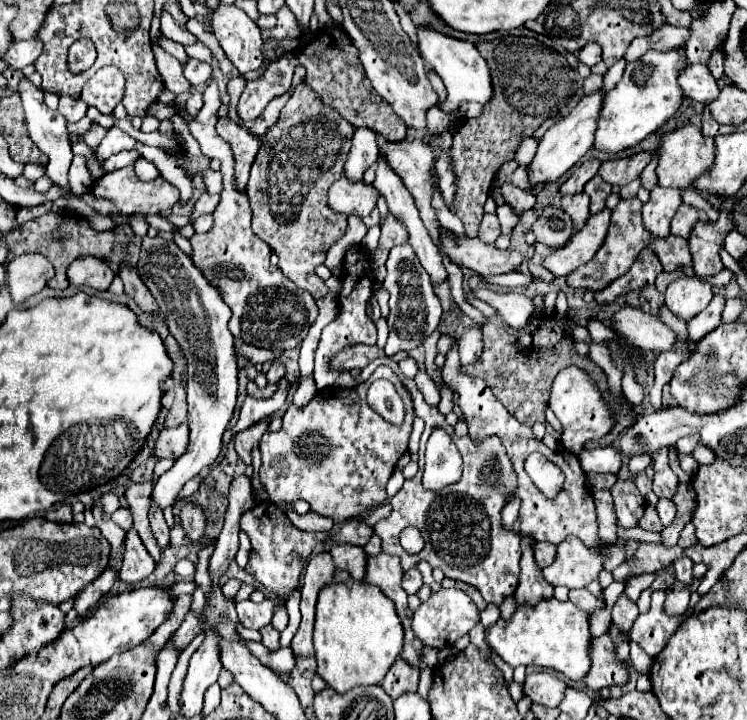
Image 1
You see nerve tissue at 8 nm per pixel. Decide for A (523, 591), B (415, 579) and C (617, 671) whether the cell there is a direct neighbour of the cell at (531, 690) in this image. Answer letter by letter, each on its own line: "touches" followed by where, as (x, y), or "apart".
A: apart
B: apart
C: apart

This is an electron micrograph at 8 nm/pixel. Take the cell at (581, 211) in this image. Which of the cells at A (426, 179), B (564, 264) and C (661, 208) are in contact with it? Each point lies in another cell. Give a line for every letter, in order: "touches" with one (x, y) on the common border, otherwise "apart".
A: apart
B: touches (585, 224)
C: apart

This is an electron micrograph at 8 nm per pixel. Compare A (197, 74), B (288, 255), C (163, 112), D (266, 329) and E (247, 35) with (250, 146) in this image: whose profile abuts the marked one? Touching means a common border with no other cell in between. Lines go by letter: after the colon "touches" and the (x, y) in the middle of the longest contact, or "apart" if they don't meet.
A: apart
B: touches (251, 166)
C: apart
D: touches (232, 157)
E: apart

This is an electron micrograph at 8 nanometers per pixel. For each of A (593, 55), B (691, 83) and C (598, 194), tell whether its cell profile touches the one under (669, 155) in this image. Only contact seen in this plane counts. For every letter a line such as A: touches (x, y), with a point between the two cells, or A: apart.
A: apart
B: apart
C: apart

